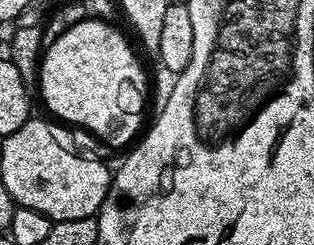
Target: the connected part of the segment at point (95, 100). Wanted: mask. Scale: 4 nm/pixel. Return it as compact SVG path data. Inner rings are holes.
M87 18L62 32L42 55L39 90L45 104L62 121L100 134L108 146L127 147L141 133L148 82L127 36L112 22Z

